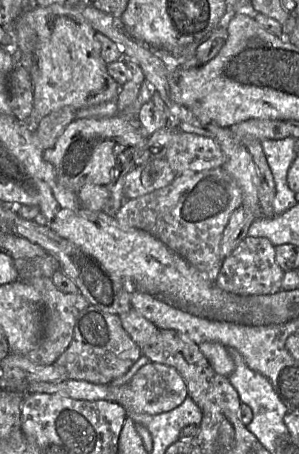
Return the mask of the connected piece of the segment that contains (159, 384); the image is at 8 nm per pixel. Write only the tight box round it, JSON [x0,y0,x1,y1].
[26,361,188,415]

